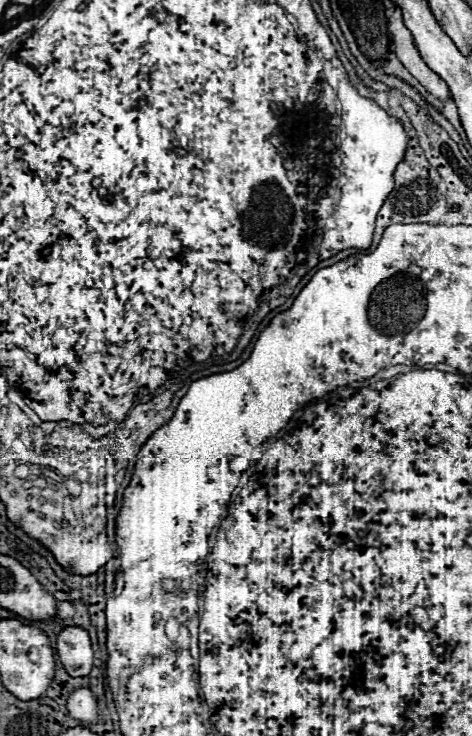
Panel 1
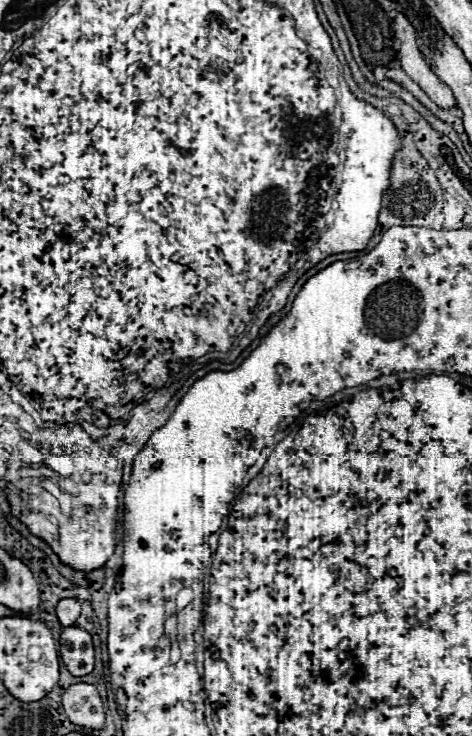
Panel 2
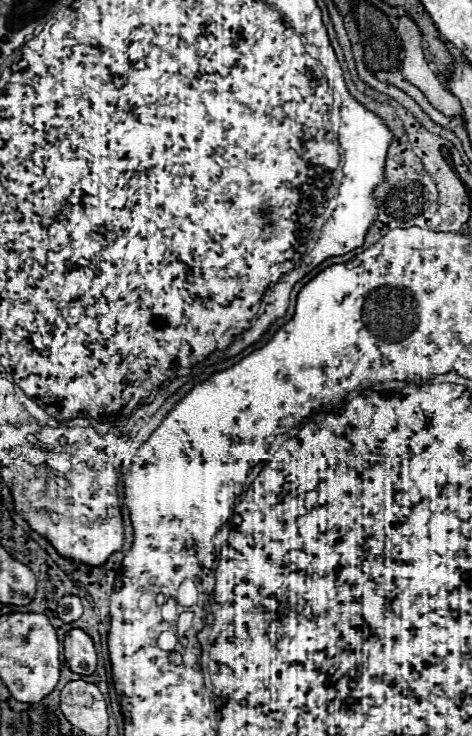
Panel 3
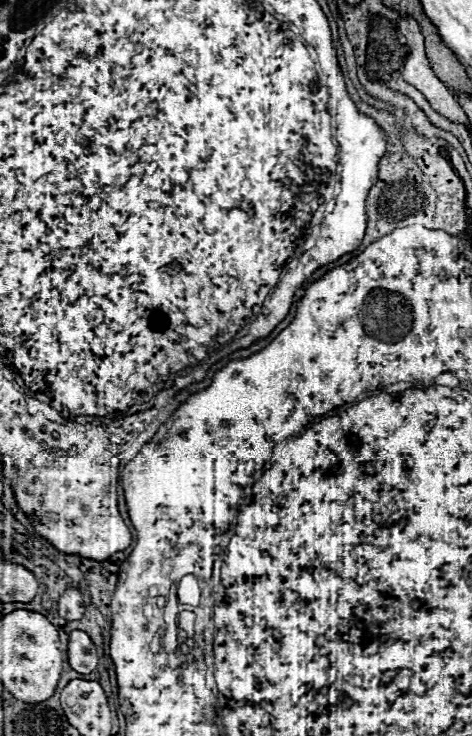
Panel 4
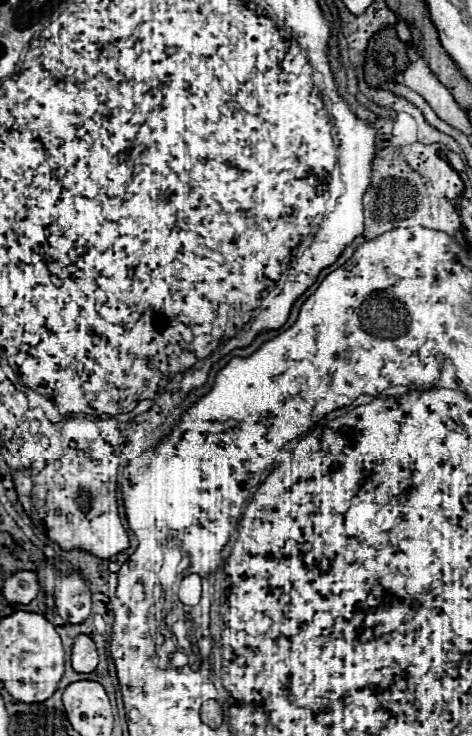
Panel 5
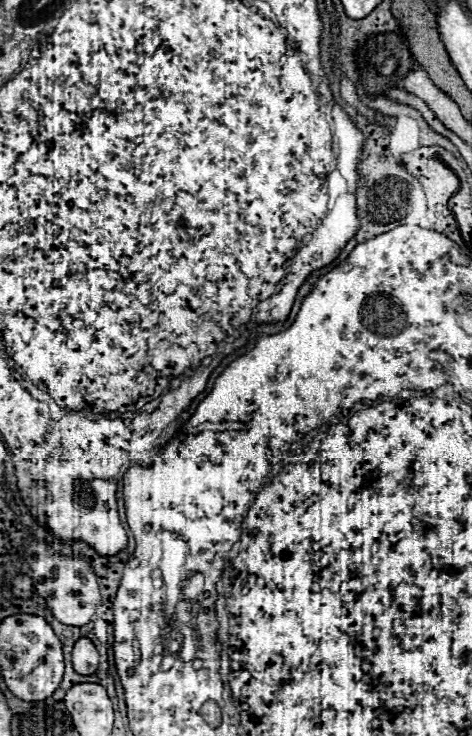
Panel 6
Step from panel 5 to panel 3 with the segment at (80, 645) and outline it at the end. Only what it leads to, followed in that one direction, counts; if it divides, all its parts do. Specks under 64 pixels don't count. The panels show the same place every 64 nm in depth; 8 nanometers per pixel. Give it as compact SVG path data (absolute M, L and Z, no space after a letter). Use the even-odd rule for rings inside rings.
M74 628L66 634L64 656L66 656L66 666L72 672L88 676L96 670L96 650L92 638L80 628Z

